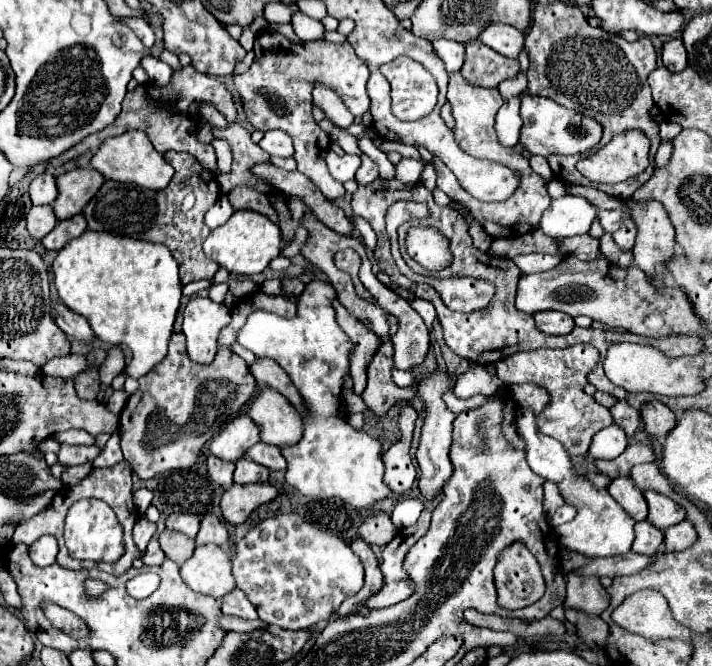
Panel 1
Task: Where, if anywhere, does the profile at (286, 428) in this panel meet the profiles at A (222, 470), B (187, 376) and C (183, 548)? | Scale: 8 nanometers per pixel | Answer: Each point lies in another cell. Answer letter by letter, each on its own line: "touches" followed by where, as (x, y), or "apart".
A: apart
B: touches (253, 397)
C: apart

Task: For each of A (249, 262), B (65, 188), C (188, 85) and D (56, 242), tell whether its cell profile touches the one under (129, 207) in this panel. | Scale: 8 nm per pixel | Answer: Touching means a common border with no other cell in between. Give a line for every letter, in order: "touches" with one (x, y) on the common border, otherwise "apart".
A: touches (205, 253)
B: touches (92, 196)
C: touches (193, 156)
D: touches (85, 220)

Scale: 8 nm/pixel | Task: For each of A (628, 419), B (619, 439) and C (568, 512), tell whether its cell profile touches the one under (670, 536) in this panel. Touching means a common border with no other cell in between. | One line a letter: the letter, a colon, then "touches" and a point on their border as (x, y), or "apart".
A: apart
B: apart
C: apart

